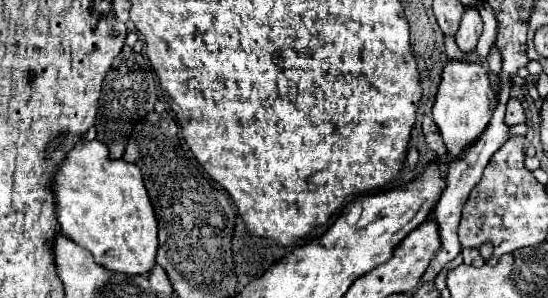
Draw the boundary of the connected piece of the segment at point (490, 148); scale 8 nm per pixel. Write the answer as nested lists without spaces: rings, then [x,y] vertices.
[[[502,89],[502,115],[494,115],[490,119],[490,127],[486,127],[485,131],[478,140],[470,146],[466,152],[462,153],[461,159],[454,159],[448,164],[448,187],[444,189],[438,205],[434,207],[434,217],[440,225],[440,237],[442,237],[442,247],[438,251],[438,255],[430,261],[430,267],[426,269],[426,273],[422,275],[422,281],[434,281],[434,277],[460,253],[460,241],[458,241],[458,223],[460,223],[460,213],[462,213],[462,205],[466,203],[472,187],[478,183],[478,179],[482,177],[482,171],[486,167],[486,163],[490,161],[490,157],[510,139],[510,127],[504,123],[504,111],[506,111],[506,103],[510,99],[510,91],[512,89]]]

